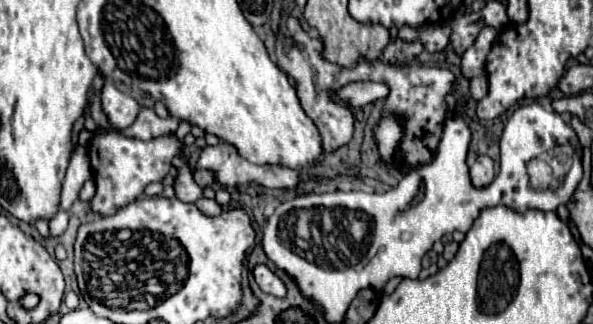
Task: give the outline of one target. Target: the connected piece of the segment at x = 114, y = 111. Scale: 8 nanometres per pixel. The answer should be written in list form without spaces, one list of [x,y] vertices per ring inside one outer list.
[[[107,80],[103,84],[99,96],[101,96],[103,114],[109,118],[111,126],[127,128],[133,124],[133,120],[137,118],[137,112],[139,112],[139,104],[131,96],[119,92],[115,88],[115,84],[111,84]]]

